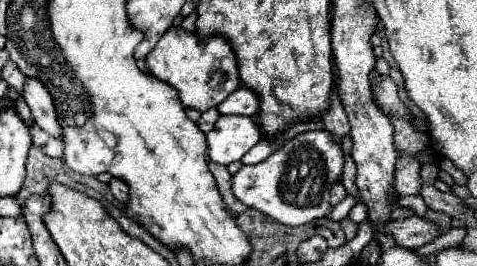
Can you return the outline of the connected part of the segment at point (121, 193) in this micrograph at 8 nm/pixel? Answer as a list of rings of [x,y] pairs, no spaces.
[[[113,178],[113,180],[109,182],[109,188],[111,188],[111,194],[113,194],[119,202],[127,204],[127,200],[129,200],[129,186],[127,186],[123,180]]]

